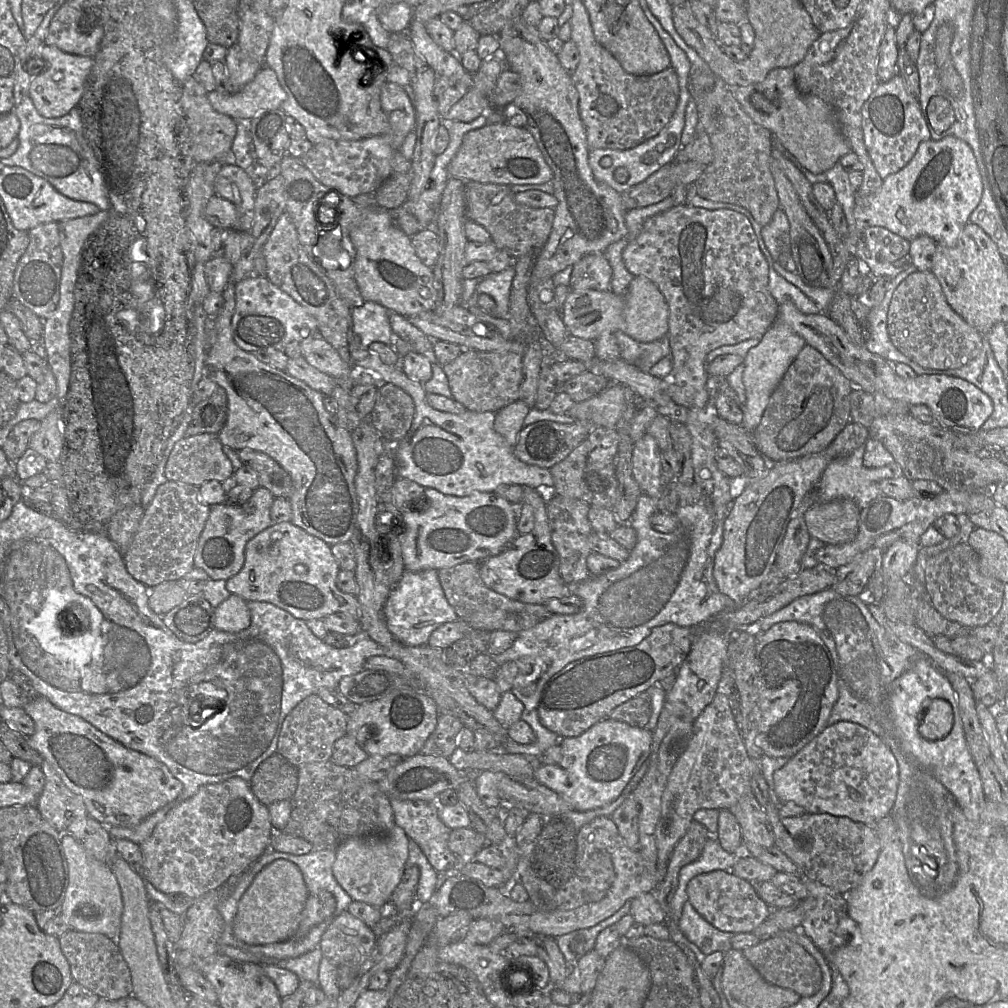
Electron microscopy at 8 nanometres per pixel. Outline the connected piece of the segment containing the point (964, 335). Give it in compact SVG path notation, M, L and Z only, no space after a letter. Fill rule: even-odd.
M915 271L897 286L888 308L887 329L893 345L924 368L960 368L981 352L986 339L950 307L931 271Z

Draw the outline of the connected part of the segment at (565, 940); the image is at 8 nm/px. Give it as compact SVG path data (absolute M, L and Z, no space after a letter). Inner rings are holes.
M627 901L616 913L597 925L578 929L556 938L557 945L566 962L577 963L579 958L595 949L598 934L608 926L616 924L623 916L630 913L631 901Z

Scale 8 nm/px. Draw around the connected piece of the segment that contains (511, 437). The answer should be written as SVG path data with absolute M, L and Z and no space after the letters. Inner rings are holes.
M519 399L496 412L494 429L511 447L516 445L529 411L530 407Z

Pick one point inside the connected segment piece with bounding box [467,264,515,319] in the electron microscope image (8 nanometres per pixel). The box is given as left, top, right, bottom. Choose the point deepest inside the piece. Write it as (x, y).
(497, 285)

